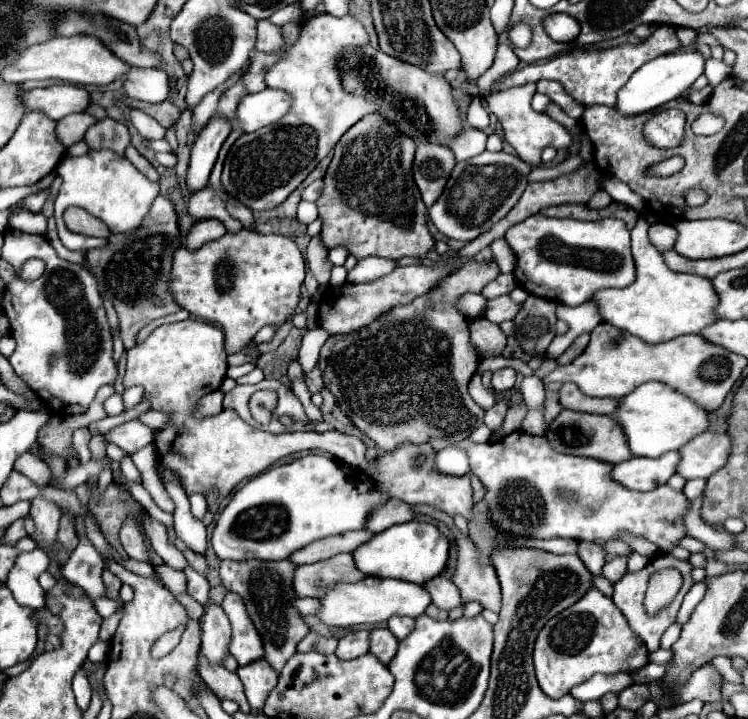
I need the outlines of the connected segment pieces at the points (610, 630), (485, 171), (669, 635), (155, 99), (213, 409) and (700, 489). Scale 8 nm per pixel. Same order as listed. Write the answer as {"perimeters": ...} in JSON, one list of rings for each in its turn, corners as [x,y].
{"perimeters":[[[[591,588],[577,604],[553,616],[537,634],[533,662],[541,690],[551,698],[561,698],[567,686],[577,686],[593,674],[635,672],[647,664],[647,648],[629,628],[621,610],[611,598]]],[[[483,152],[469,158],[467,162],[457,162],[445,192],[429,208],[429,216],[439,232],[447,238],[471,242],[479,234],[487,232],[517,204],[527,186],[529,172],[531,166],[527,162],[507,152]]],[[[676,622],[669,626],[661,638],[660,647],[663,649],[670,649],[671,646],[679,639],[681,630],[681,626]]],[[[133,66],[123,78],[127,96],[135,100],[159,104],[169,96],[169,76],[165,74],[165,70],[141,70]]],[[[215,390],[213,394],[207,394],[207,396],[199,402],[197,414],[209,416],[209,414],[221,412],[221,408],[223,408],[223,398],[225,398],[225,392],[221,392],[221,390]]],[[[689,480],[685,484],[683,492],[685,492],[685,496],[689,496],[689,500],[695,500],[695,498],[699,498],[705,492],[705,484],[707,484],[705,480]]]]}

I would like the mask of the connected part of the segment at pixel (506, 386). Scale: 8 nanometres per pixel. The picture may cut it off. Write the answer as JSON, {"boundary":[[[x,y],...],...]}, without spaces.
{"boundary":[[[501,368],[497,372],[493,372],[493,378],[491,378],[491,386],[499,392],[505,392],[505,390],[513,390],[515,388],[515,370],[513,368]]]}

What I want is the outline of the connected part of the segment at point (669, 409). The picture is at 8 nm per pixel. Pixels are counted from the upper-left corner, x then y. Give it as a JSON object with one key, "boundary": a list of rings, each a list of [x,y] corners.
{"boundary":[[[647,382],[635,388],[629,396],[619,400],[619,408],[613,418],[627,432],[633,456],[649,458],[659,458],[669,450],[679,450],[709,428],[709,412],[689,400],[683,392],[669,388],[665,382]]]}

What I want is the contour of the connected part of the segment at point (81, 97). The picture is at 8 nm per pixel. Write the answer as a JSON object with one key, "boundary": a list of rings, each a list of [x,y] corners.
{"boundary":[[[59,84],[49,88],[37,88],[23,94],[23,102],[27,110],[41,110],[53,120],[61,120],[63,116],[85,112],[91,104],[89,92],[85,88],[73,84]]]}

